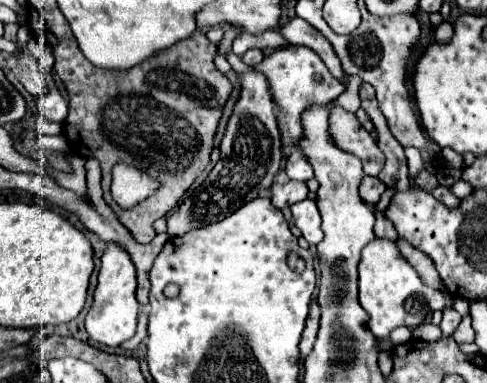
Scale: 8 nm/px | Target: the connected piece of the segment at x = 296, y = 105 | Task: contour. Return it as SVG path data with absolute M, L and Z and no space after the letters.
M288 45L284 49L274 51L272 55L264 57L264 61L256 66L246 65L241 57L233 52L229 53L226 59L237 73L252 71L254 67L268 77L274 103L278 105L278 123L280 123L282 143L284 145L296 145L296 141L300 139L300 131L302 131L300 129L300 113L306 107L310 107L310 105L326 105L346 89L338 79L332 77L328 67L324 67L324 61L308 47Z

